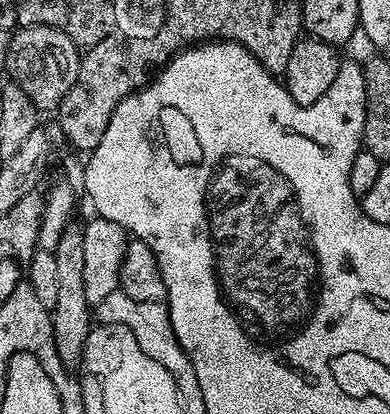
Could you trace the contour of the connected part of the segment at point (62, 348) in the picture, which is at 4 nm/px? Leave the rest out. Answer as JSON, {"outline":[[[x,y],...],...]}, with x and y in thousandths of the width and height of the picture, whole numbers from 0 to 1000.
{"outline":[[[179,536],[154,572],[154,592],[138,606],[149,659],[146,725],[133,749],[138,775],[138,831],[154,872],[172,891],[197,889],[210,872],[215,824],[236,787],[236,739],[218,717],[215,698],[215,558],[197,536]]]}

